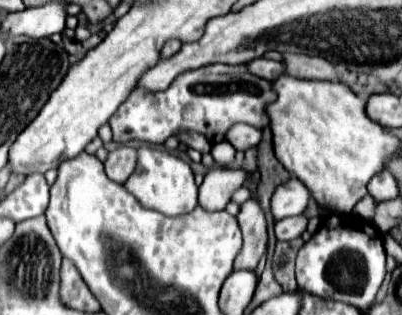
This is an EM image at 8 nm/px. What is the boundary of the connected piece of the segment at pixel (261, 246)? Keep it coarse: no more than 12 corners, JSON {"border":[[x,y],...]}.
{"border":[[255,199],[241,205],[237,269],[253,271],[267,249],[267,223]]}

